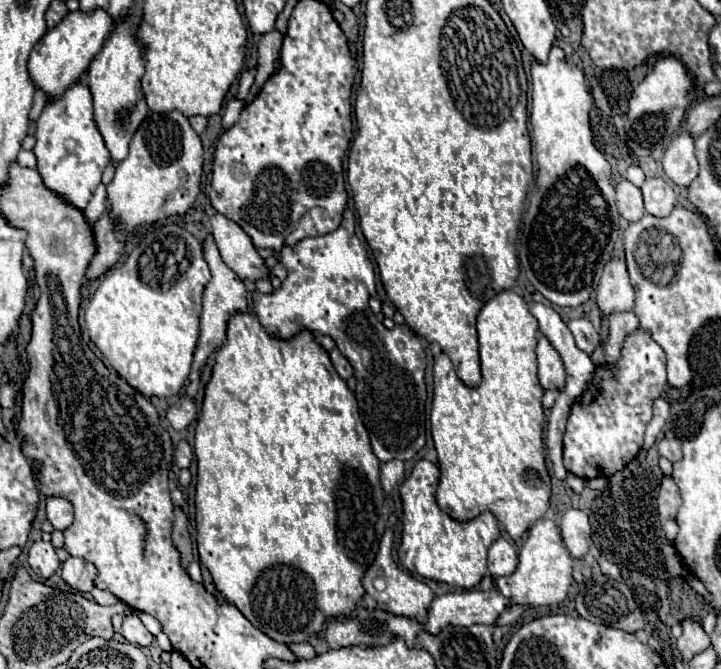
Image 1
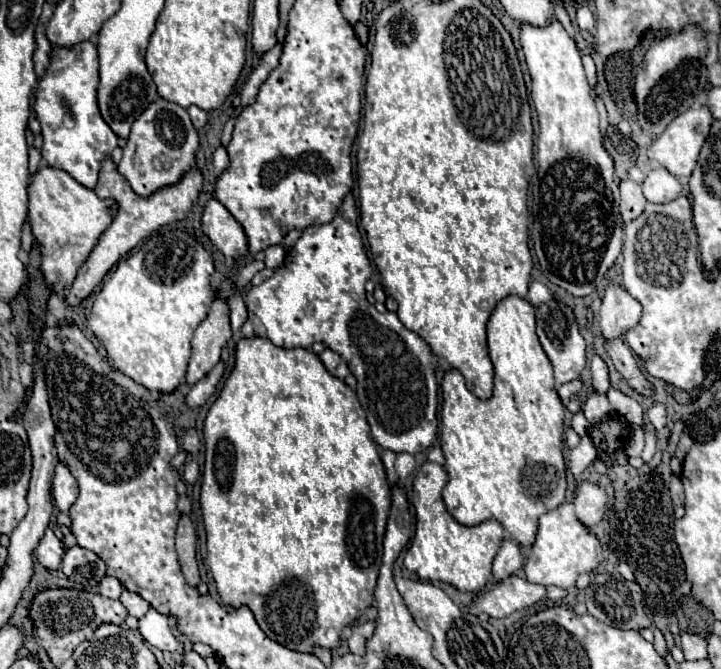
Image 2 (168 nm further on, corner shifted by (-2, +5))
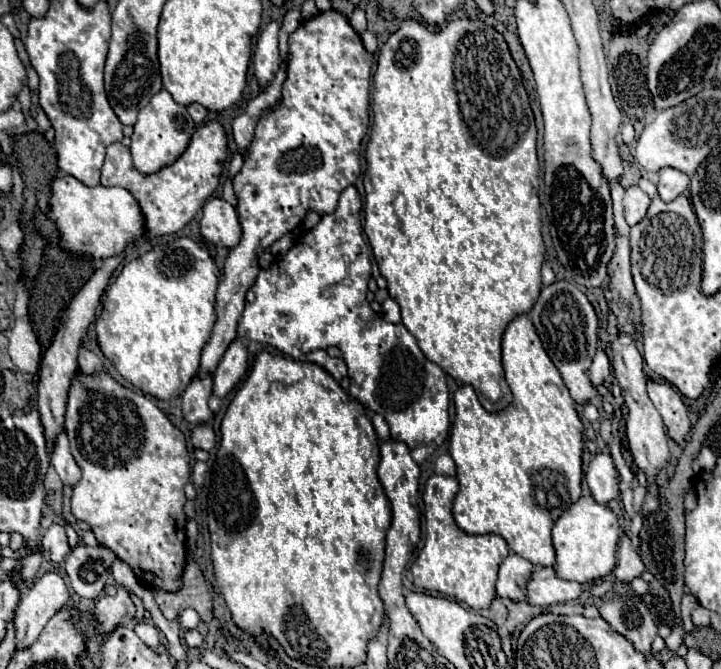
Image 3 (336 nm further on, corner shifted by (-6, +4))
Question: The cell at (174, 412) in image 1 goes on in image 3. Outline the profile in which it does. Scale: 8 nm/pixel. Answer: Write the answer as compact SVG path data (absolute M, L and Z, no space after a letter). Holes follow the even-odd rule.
M235 339L229 349L225 351L223 359L217 365L217 371L213 375L213 393L219 397L225 397L235 383L245 375L247 365L249 365L249 353L243 343L243 339Z

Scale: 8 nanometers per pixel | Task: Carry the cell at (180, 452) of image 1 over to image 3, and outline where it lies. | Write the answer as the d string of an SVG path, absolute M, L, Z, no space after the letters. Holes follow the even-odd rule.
M197 425L193 429L193 445L195 449L205 449L205 451L211 451L217 443L217 437L215 437L215 431L211 425Z

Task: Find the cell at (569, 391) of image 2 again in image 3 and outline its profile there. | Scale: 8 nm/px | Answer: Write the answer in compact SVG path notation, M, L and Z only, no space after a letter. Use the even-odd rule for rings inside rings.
M599 347L597 355L595 355L595 359L593 359L593 365L591 365L591 369L589 369L589 377L591 377L593 385L597 387L597 385L603 385L603 383L609 379L609 375L611 375L611 361L609 361L605 349Z

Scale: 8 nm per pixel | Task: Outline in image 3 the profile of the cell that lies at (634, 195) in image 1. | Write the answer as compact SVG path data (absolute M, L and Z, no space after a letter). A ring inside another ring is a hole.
M637 185L629 187L623 195L623 209L625 209L625 221L633 227L637 225L645 213L647 213L647 207L649 207L651 199L647 193L643 193Z

